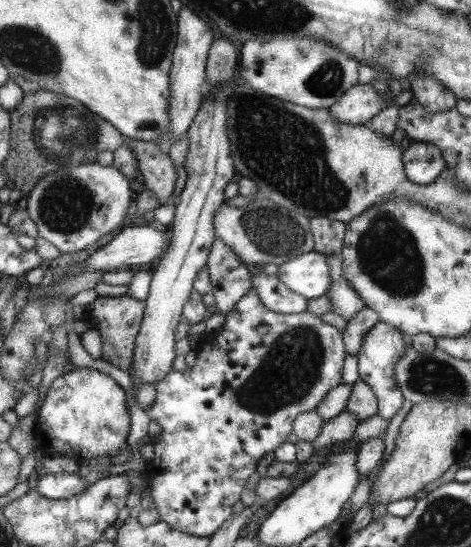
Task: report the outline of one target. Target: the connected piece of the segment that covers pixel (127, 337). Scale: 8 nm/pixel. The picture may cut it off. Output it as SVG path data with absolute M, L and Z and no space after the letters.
M120 295L119 297L98 296L84 309L82 319L96 329L100 335L102 354L101 360L110 363L112 367L128 371L132 365L132 357L135 354L136 337L139 334L140 324L143 320L144 301Z

